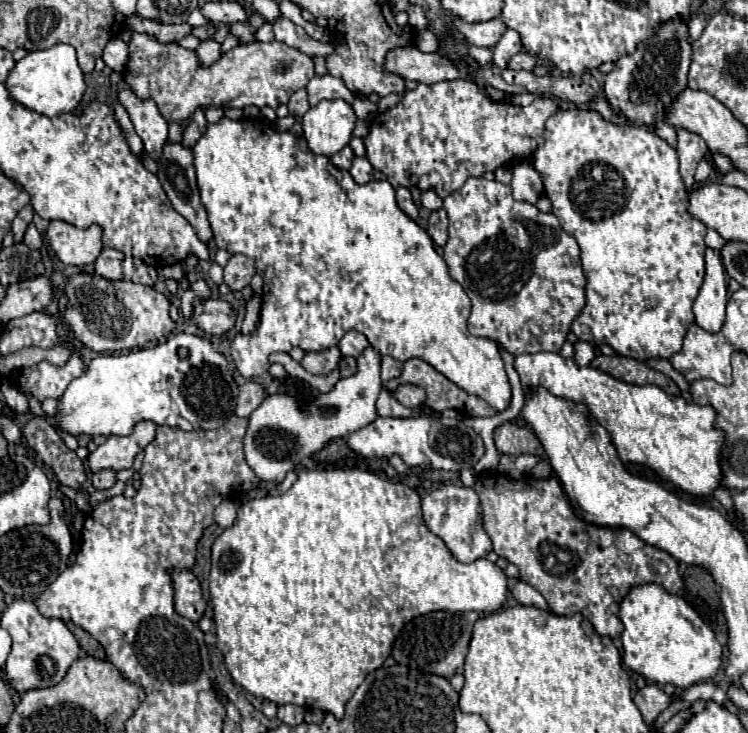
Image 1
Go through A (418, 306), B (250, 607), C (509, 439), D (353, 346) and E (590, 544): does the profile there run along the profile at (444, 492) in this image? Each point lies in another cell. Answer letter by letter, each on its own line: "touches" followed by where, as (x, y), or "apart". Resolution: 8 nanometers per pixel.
A: apart
B: touches (442, 539)
C: apart
D: apart
E: touches (482, 519)

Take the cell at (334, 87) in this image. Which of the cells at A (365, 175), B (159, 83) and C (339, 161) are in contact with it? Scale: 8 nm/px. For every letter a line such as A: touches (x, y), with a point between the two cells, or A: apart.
A: apart
B: touches (309, 80)
C: apart

